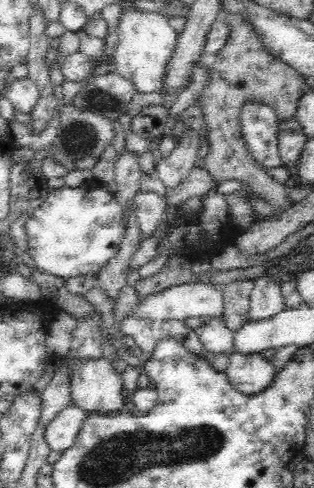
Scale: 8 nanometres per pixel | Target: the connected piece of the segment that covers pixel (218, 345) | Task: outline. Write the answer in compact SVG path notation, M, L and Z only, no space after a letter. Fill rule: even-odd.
M223 317L207 319L194 331L205 351L214 354L226 352L233 345L234 331L227 327Z

